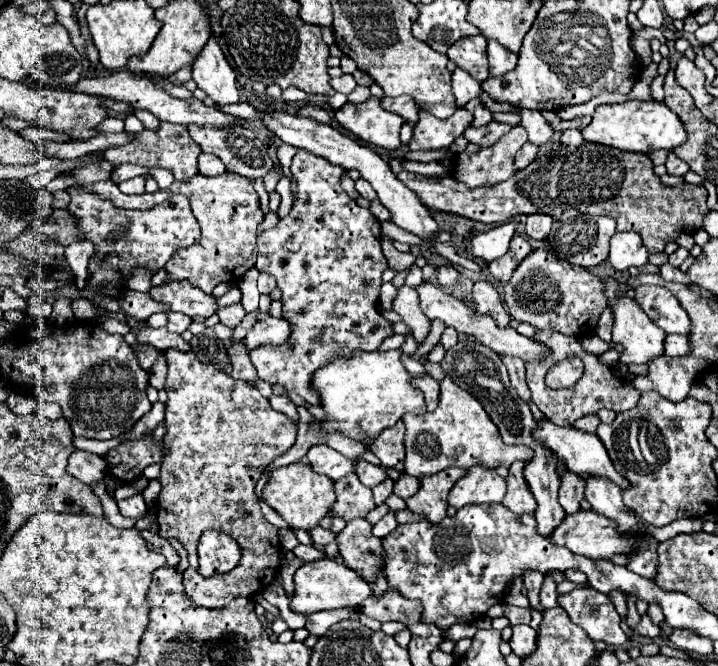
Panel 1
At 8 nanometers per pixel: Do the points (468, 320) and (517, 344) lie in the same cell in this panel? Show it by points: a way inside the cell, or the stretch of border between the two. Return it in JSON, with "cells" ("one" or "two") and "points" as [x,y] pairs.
{"cells":"one","points":[[493,331]]}

